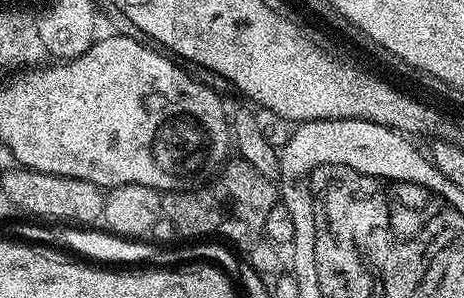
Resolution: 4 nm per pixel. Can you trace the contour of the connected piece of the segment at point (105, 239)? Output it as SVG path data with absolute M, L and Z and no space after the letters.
M64 226L60 228L60 232L58 234L61 242L70 250L82 255L83 259L95 262L106 262L108 266L138 266L140 262L146 262L148 266L153 266L156 268L174 268L181 264L192 264L194 260L210 260L214 262L215 267L218 267L221 271L226 272L227 275L234 276L239 273L239 265L240 260L237 259L230 251L232 251L227 245L223 243L216 242L218 244L210 244L214 242L198 242L196 246L192 246L190 248L184 248L182 250L170 250L174 248L165 248L157 243L154 243L150 240L139 240L136 238L122 237L117 236L114 233L105 231L100 228L85 228L78 226Z

